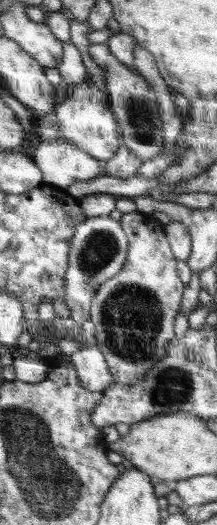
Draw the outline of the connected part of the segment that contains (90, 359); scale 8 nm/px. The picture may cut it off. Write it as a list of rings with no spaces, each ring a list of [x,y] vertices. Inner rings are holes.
[[[97,345],[83,346],[72,353],[72,364],[80,385],[88,391],[103,393],[113,384],[106,359]]]

